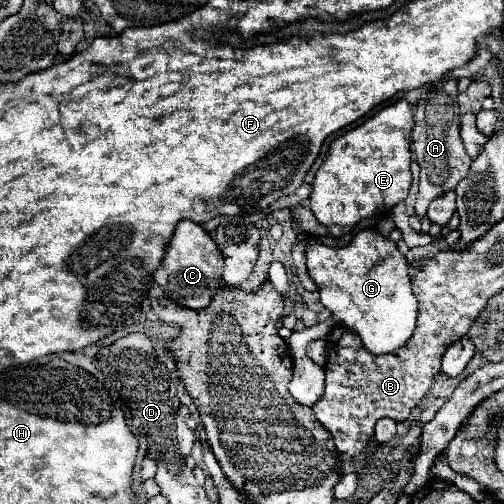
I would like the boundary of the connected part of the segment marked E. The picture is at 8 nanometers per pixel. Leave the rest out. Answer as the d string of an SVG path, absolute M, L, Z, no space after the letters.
M399 100L331 142L309 196L309 208L329 235L349 233L363 218L385 214L407 198L411 186L411 128L411 106L407 100Z

